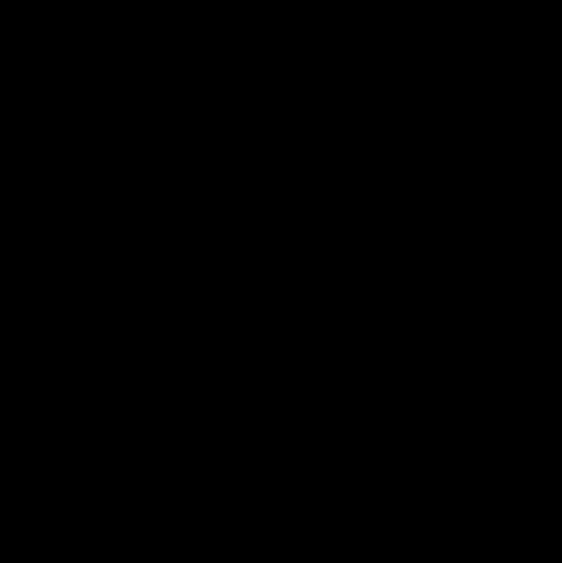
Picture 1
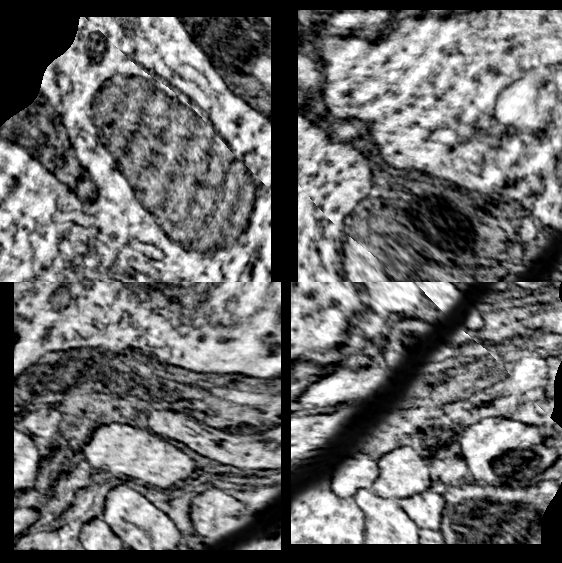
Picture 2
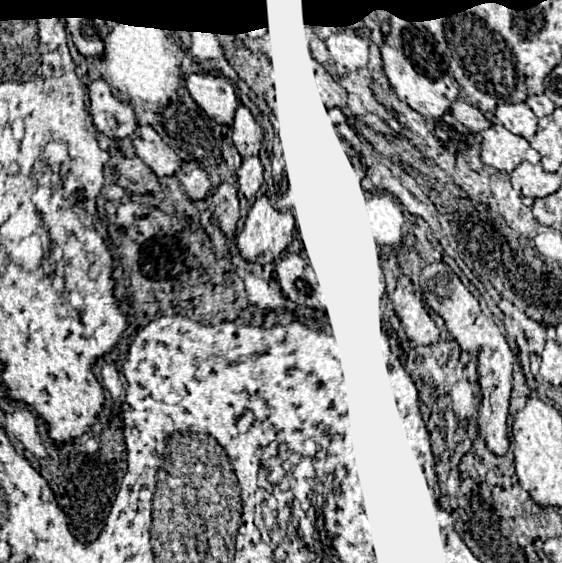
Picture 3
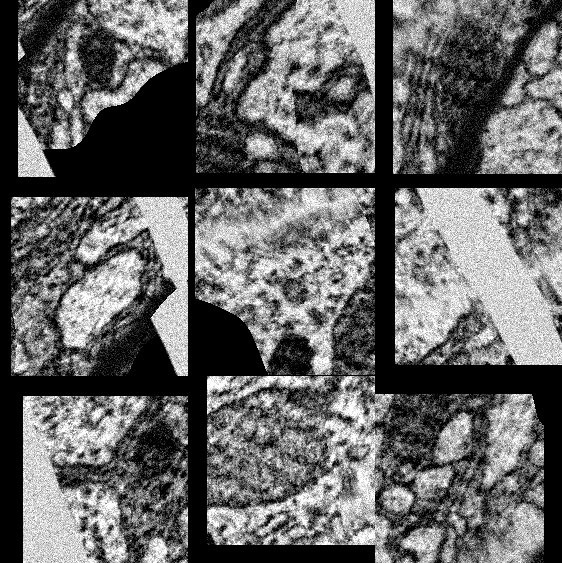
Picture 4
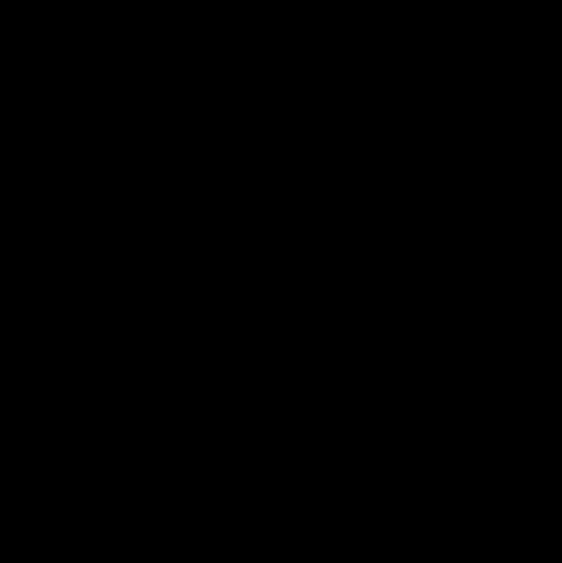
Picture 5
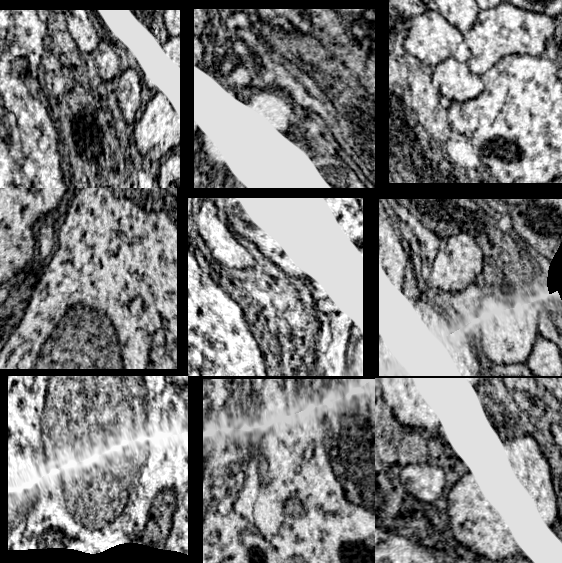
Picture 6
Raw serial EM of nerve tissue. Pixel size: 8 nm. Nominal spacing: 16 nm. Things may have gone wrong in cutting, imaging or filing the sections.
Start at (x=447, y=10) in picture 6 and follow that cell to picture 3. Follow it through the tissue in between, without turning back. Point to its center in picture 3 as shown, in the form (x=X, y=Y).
(x=516, y=117)

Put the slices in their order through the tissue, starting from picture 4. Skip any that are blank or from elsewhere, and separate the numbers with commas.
4, 2, 6, 3

